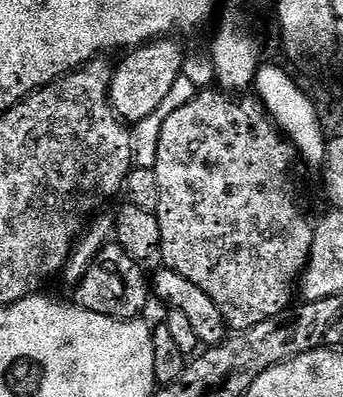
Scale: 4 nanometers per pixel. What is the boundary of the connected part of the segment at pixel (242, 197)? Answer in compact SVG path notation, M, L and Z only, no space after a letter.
M221 89L214 91L199 90L188 105L183 105L181 109L176 109L168 121L164 121L164 129L160 133L160 145L156 153L156 181L160 181L160 205L157 209L158 220L160 221L160 237L162 238L162 250L160 259L163 259L165 266L171 271L180 273L192 281L192 285L200 285L212 301L220 309L220 313L226 318L227 328L241 333L247 331L252 325L260 325L260 321L268 321L276 317L280 312L287 310L295 302L296 288L302 278L302 272L306 270L306 263L310 260L310 250L314 240L313 222L306 220L306 215L302 212L302 207L298 204L298 187L294 184L294 159L299 158L298 150L294 144L282 134L277 123L270 117L270 113L261 99L253 94L246 93L237 103L233 94Z

